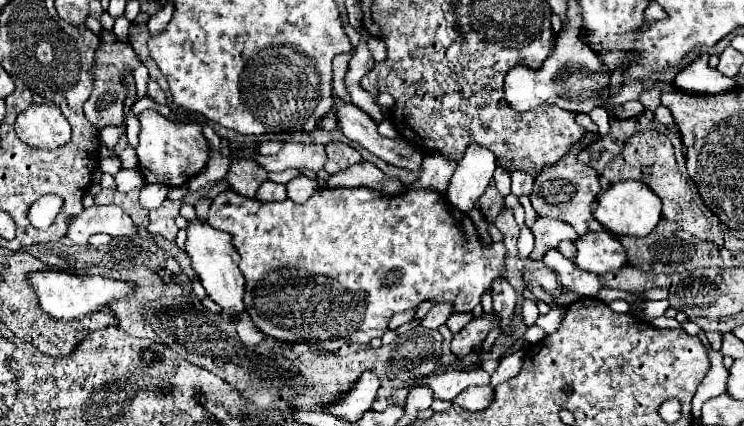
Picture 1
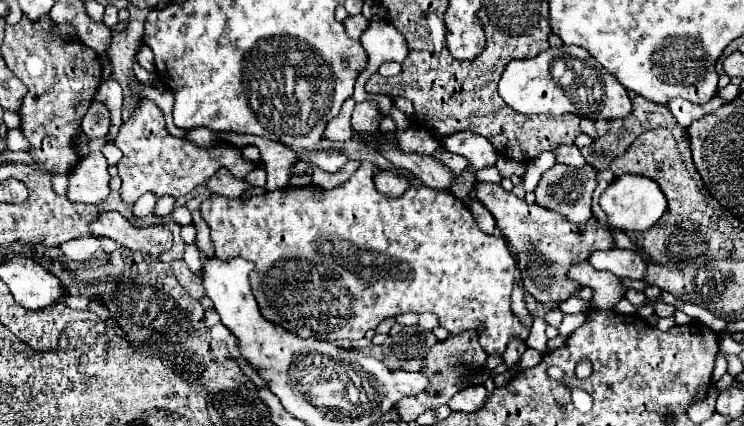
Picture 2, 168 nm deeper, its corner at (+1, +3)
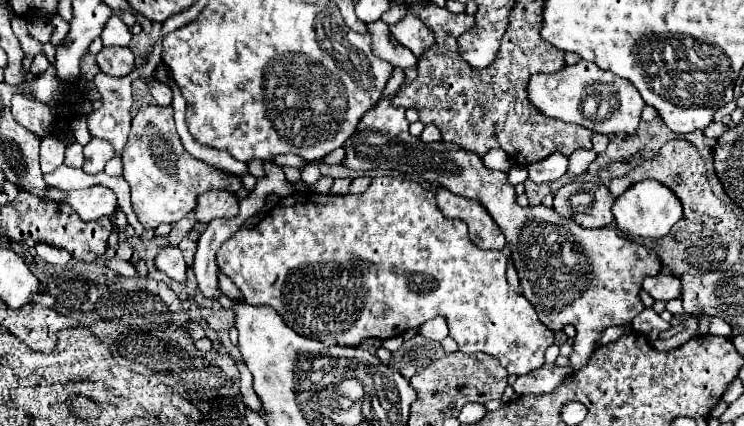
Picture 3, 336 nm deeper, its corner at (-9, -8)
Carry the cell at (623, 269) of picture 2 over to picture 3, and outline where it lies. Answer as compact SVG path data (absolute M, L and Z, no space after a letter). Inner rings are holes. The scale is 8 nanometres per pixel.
M659 273L655 277L645 277L643 279L643 289L653 297L653 299L675 299L681 297L681 283L675 275L665 275Z

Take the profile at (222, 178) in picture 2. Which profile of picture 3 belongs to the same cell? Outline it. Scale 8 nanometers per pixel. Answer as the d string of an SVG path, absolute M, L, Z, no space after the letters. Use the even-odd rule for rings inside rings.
M207 191L199 195L195 207L195 219L209 223L211 219L233 219L239 213L239 199L231 191Z

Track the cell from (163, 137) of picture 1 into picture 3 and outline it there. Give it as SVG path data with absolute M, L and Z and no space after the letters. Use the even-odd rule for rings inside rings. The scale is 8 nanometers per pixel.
M141 105L133 117L129 141L123 151L123 179L131 187L131 203L139 223L153 229L159 223L183 219L195 209L197 197L205 191L227 189L237 193L243 189L241 177L231 177L187 153L175 129L173 107L159 105Z

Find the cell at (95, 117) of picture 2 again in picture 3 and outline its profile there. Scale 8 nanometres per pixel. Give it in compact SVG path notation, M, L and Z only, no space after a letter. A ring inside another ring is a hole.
M91 139L89 145L85 145L83 149L85 153L85 165L83 165L83 171L87 173L97 173L97 171L103 171L105 163L109 159L113 159L115 151L113 151L113 145L105 139Z

